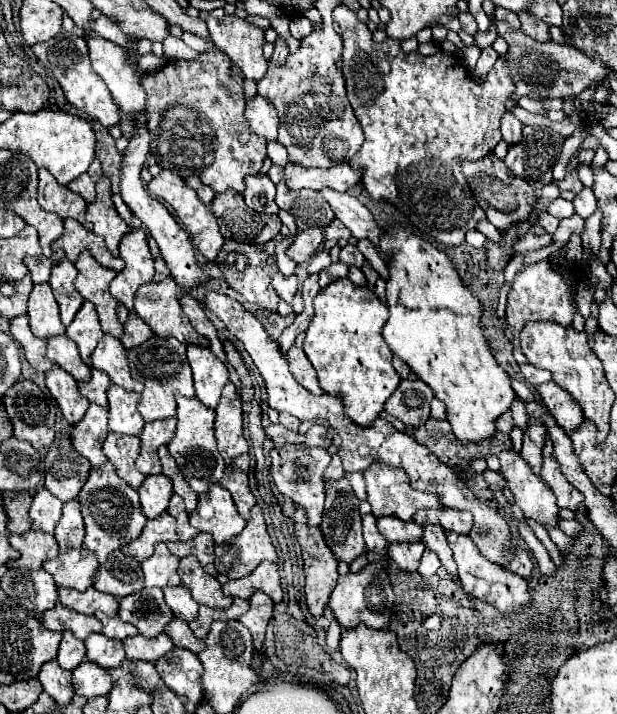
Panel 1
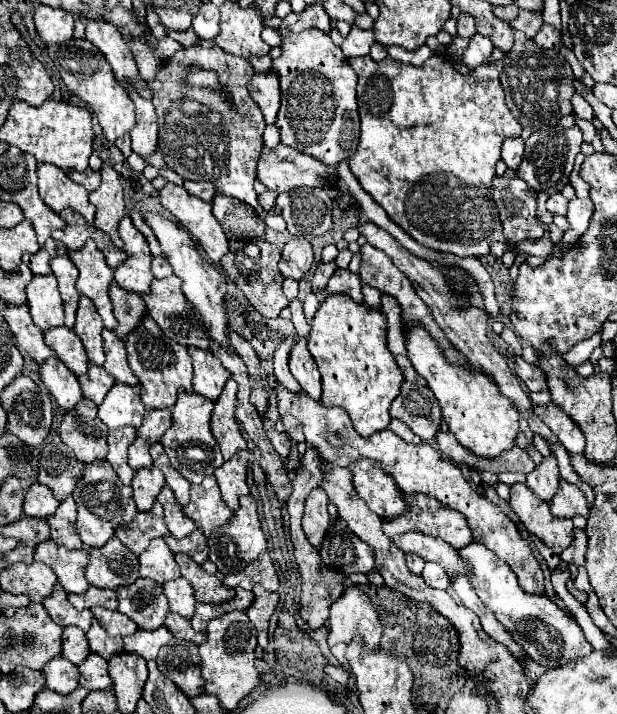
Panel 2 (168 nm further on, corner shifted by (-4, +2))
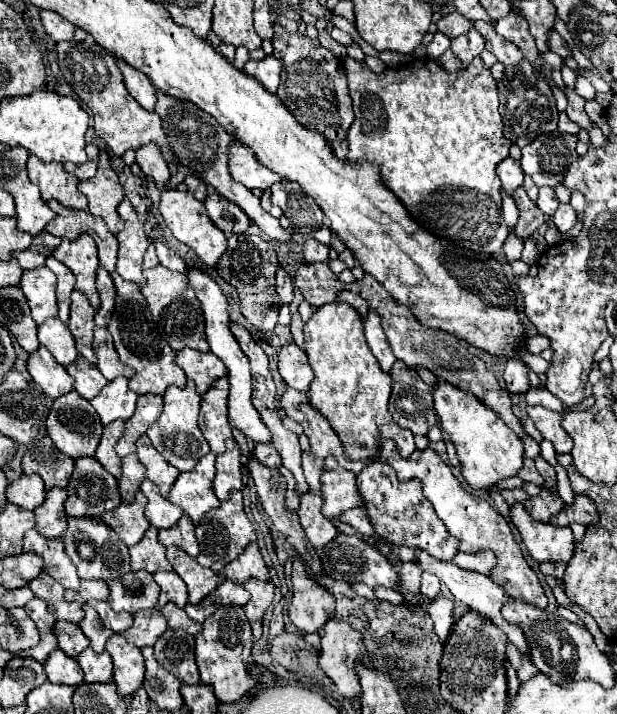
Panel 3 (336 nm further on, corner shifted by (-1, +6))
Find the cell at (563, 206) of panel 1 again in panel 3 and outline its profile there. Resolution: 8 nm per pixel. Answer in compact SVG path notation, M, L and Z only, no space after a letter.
M541 188L541 190L539 190L537 206L539 206L539 210L541 210L543 214L553 216L555 210L557 210L557 206L559 206L559 200L557 200L557 196L555 196L555 190L553 190L553 188Z

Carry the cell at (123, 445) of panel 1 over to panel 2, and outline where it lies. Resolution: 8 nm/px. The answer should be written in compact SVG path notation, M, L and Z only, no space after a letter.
M116 428L108 432L108 456L106 460L112 464L112 468L116 470L116 474L120 476L120 480L130 486L134 470L128 466L128 446L132 444L132 440L136 438L136 430L134 428Z

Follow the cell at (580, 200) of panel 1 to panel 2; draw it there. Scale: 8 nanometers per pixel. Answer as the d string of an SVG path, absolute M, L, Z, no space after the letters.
M580 198L570 200L568 212L566 212L566 220L570 222L570 228L564 232L564 238L556 246L556 252L564 252L564 248L570 248L578 242L578 238L586 232L588 224L590 224L592 212L594 212L594 204L590 198L588 200L580 200Z

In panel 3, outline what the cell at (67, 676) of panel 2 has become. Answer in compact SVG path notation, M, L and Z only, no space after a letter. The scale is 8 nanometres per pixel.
M63 650L51 652L47 662L43 664L49 682L59 682L65 686L79 686L83 682L83 670L79 668L77 660L67 656Z

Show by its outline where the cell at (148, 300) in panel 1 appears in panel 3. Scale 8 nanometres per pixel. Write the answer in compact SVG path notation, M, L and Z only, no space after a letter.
M157 264L151 270L143 270L145 276L145 284L141 286L141 292L149 304L151 316L159 328L159 332L163 332L163 338L167 340L167 344L173 350L181 350L181 348L195 348L199 352L207 352L209 344L205 340L205 324L203 324L203 312L199 308L199 300L195 296L195 292L191 292L191 288L187 288L183 284L183 274L181 272L173 272L161 264Z

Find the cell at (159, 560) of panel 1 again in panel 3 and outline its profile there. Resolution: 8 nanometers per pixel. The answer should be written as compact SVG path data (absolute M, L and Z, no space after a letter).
M155 528L147 530L143 540L129 548L129 554L131 554L131 570L135 570L135 572L147 570L147 572L155 574L159 570L171 570L171 564L165 558L165 548L163 548L163 544L159 544Z

